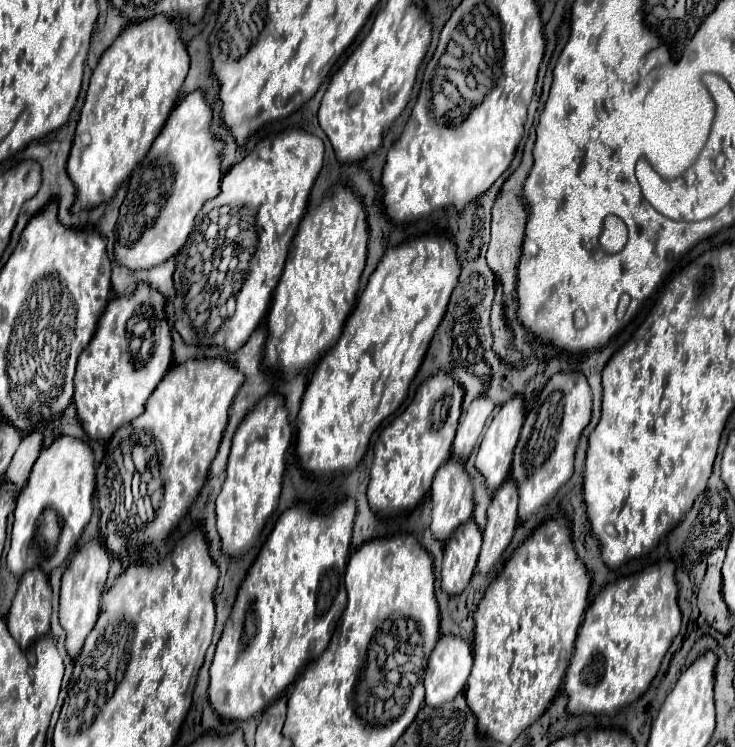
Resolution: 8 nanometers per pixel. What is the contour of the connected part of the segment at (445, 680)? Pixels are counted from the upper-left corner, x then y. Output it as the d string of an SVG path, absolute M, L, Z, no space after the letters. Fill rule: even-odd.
M441 635L425 671L425 705L439 707L451 701L467 683L473 665L469 641Z

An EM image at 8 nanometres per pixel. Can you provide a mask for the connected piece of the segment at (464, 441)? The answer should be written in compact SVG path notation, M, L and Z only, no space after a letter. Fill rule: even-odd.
M487 395L473 399L467 413L459 421L457 435L455 435L455 441L453 441L453 455L461 457L461 459L467 459L471 455L471 449L477 443L477 439L483 431L483 425L485 425L485 421L487 421L487 417L491 415L493 409L495 409L495 405Z

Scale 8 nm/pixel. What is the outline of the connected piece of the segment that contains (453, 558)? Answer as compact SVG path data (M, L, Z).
M473 519L459 527L455 535L451 535L451 539L445 543L441 589L447 595L457 595L467 587L477 565L479 549L481 531Z

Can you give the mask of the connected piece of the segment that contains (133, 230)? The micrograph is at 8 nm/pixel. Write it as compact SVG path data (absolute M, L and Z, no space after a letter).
M197 89L189 93L169 115L153 151L135 167L127 183L127 195L119 211L115 259L119 265L139 271L165 263L185 245L203 203L219 195L223 179L221 153L225 143L211 133L211 105Z

